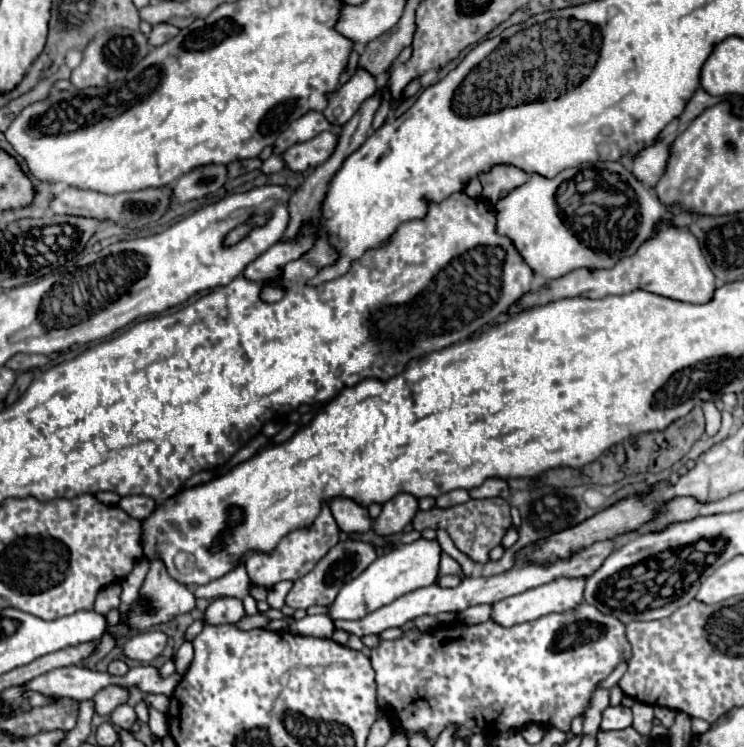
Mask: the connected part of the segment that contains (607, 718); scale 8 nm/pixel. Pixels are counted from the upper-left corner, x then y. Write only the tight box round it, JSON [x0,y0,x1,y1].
[602,706,632,730]

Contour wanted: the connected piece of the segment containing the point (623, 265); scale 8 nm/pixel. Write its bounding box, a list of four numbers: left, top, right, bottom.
[508,224,716,314]

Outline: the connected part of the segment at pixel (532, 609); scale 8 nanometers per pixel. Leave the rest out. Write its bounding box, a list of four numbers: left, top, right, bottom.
[492,578,584,626]

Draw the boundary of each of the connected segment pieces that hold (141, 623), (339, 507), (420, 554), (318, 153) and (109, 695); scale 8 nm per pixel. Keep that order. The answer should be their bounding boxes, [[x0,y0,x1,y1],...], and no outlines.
[[106,560,196,640],[330,498,372,534],[328,538,442,620],[282,132,338,172],[94,684,130,716]]

